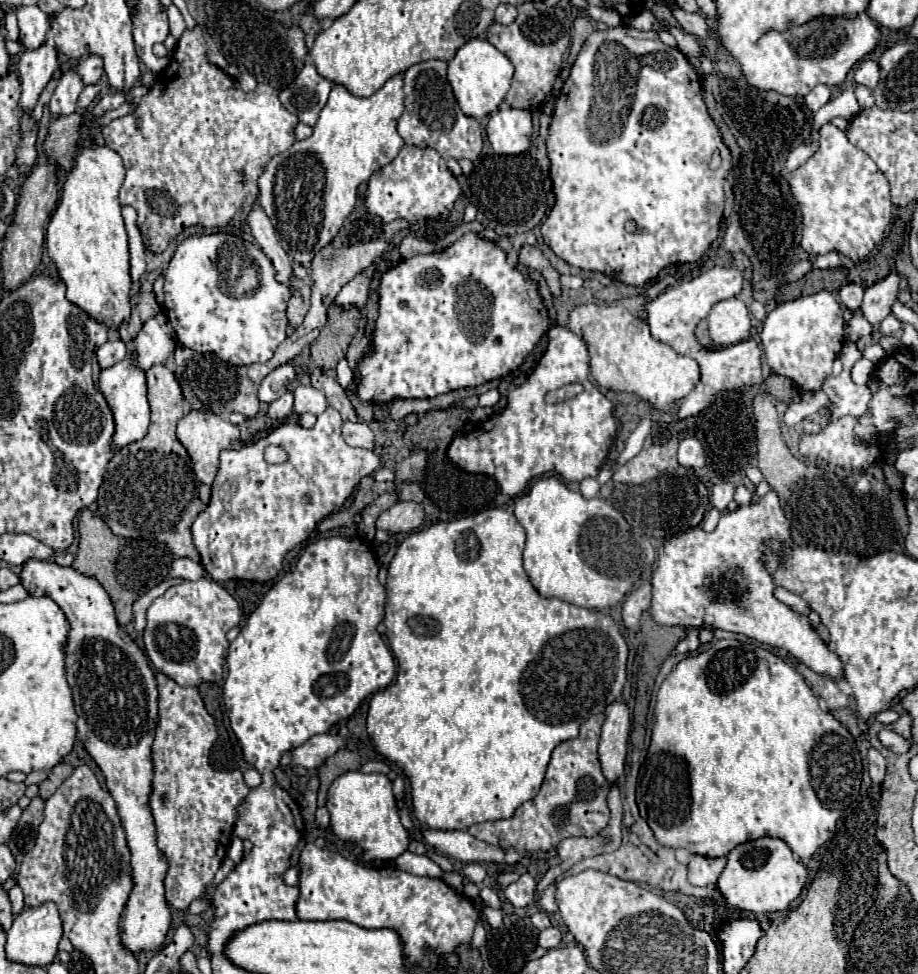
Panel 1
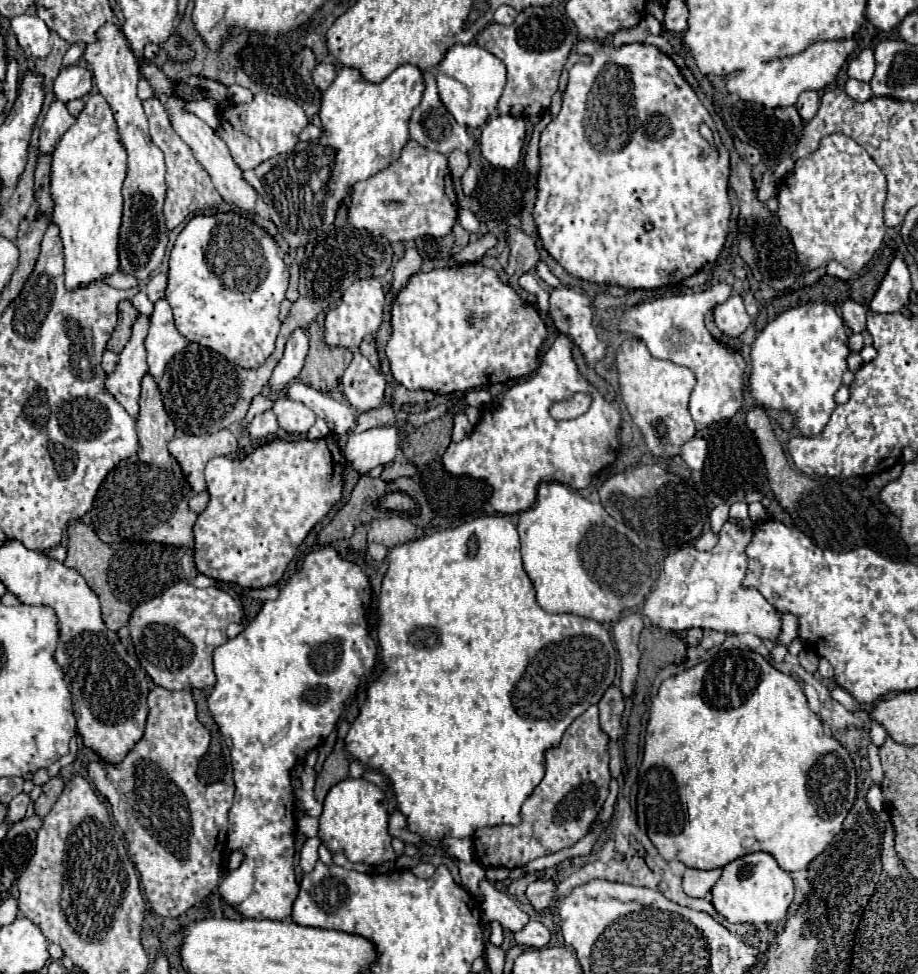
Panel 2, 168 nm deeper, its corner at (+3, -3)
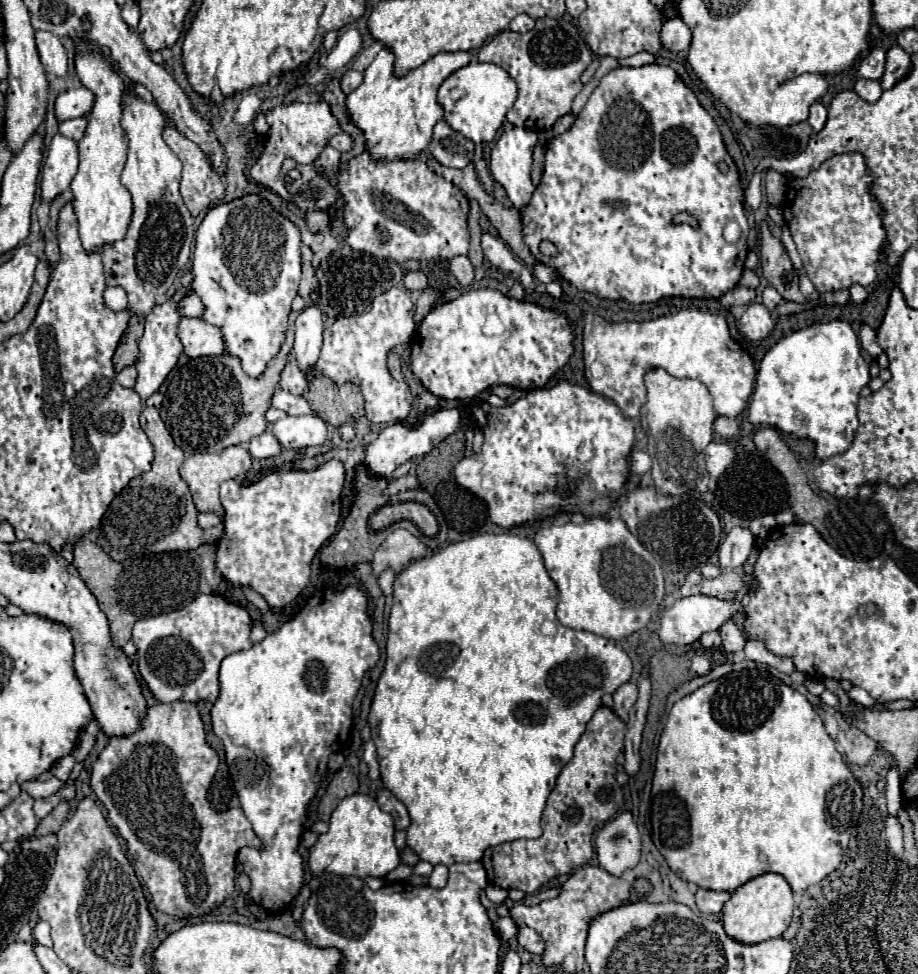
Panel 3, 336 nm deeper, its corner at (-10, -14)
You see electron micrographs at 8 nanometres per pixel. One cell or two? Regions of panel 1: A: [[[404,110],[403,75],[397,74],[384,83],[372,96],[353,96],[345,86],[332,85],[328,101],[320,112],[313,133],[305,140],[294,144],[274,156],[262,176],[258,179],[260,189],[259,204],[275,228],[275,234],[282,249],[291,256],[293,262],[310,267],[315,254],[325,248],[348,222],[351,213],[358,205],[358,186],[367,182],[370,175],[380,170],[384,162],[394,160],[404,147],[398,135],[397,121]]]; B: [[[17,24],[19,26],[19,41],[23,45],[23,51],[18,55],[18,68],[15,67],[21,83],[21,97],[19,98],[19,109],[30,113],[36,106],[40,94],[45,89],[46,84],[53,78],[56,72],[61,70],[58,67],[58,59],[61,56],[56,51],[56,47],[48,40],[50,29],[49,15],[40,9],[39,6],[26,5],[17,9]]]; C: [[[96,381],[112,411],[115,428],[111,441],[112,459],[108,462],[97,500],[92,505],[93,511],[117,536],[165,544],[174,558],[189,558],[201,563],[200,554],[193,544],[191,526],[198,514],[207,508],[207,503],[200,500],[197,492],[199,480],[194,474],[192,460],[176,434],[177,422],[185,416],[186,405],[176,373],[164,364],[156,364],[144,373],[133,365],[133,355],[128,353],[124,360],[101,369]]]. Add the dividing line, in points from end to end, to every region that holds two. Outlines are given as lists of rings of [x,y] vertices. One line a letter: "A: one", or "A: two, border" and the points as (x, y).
A: one
B: two, border (47, 40), (37, 47), (25, 48), (23, 50)
C: two, border (145, 373), (146, 399), (150, 410), (147, 432), (143, 437), (124, 445), (113, 453)

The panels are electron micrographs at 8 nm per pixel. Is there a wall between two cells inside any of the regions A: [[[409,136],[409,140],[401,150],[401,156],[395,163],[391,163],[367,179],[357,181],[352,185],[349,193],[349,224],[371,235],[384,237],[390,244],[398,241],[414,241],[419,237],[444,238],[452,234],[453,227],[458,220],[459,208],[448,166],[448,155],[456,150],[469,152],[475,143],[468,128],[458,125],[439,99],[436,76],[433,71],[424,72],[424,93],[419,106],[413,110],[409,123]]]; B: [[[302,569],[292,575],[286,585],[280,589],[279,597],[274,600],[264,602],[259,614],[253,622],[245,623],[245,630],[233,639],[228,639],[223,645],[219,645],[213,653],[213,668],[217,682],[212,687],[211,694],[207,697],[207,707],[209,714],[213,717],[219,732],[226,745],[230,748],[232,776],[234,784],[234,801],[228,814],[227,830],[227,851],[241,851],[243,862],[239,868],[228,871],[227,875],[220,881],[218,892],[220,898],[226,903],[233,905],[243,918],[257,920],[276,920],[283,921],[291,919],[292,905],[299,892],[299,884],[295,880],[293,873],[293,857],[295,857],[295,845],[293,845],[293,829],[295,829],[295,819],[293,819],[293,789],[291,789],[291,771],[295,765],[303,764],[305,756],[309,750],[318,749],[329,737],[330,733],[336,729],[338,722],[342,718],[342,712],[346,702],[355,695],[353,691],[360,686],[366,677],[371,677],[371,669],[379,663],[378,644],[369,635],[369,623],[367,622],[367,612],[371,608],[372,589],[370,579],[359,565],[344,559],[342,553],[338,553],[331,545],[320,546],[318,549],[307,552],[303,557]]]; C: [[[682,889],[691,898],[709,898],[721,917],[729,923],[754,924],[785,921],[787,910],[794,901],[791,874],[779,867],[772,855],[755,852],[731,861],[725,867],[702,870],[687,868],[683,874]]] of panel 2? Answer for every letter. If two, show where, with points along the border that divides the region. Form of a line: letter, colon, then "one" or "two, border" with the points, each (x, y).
A: two, border (409, 138), (428, 148), (447, 156)
B: one
C: two, border (722, 868), (720, 876), (709, 892), (710, 897)

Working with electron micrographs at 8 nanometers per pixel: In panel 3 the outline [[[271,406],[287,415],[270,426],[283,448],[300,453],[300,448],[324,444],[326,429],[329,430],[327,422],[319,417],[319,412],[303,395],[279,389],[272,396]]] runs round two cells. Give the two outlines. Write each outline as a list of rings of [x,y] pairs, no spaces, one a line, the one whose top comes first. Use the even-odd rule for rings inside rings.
[[[279,389],[272,396],[272,404],[276,409],[283,410],[286,415],[291,416],[319,416],[319,412],[312,408],[312,405],[304,398],[303,395],[294,395],[289,391]]]
[[[287,415],[280,418],[270,428],[283,448],[293,449],[298,453],[301,452],[300,448],[324,444],[326,429],[329,430],[327,422],[324,422],[322,418],[310,415]]]

